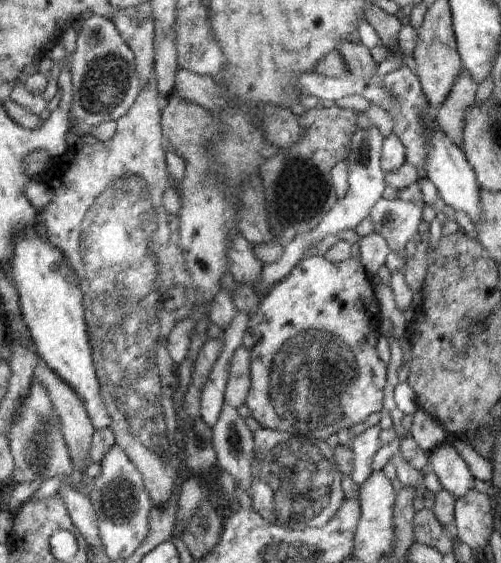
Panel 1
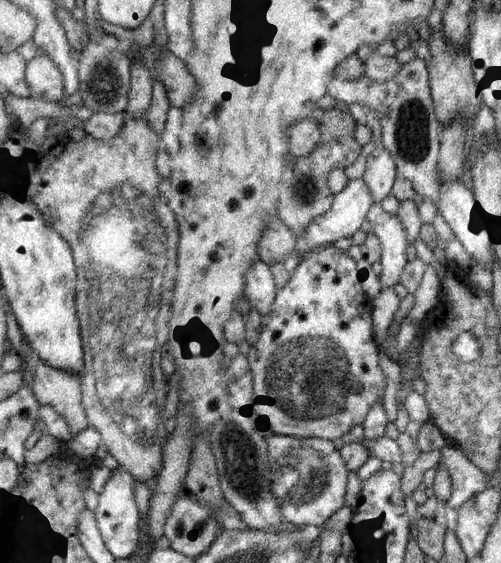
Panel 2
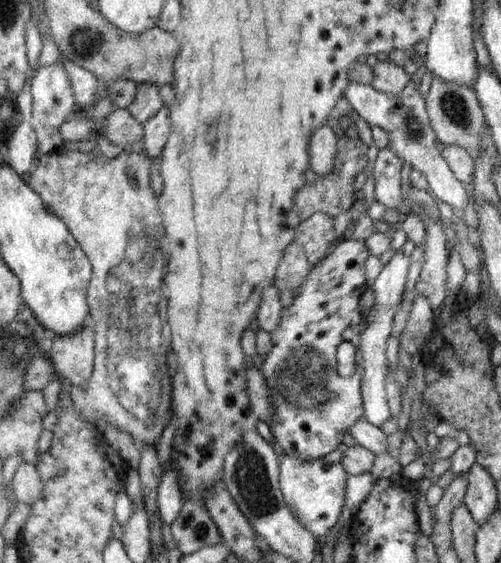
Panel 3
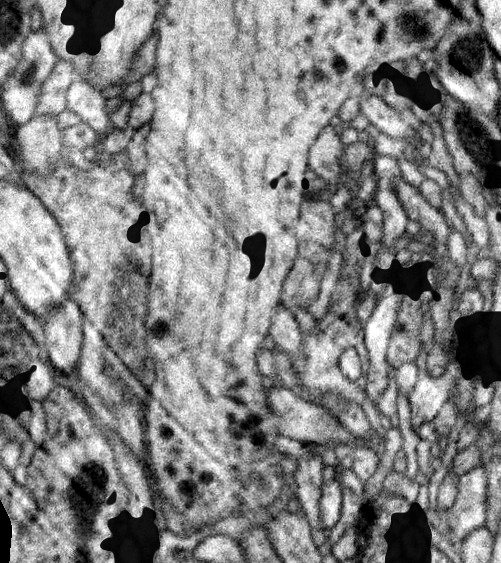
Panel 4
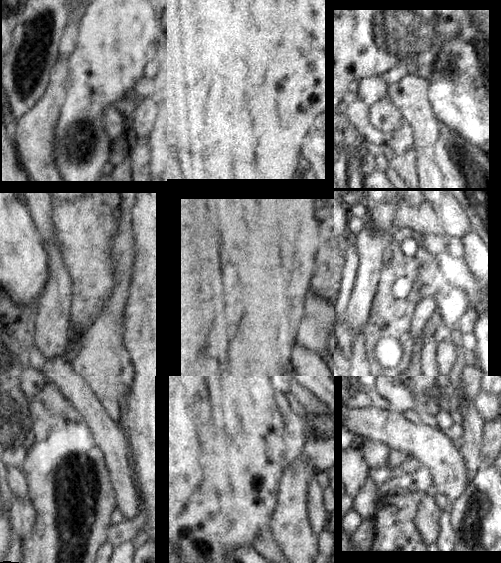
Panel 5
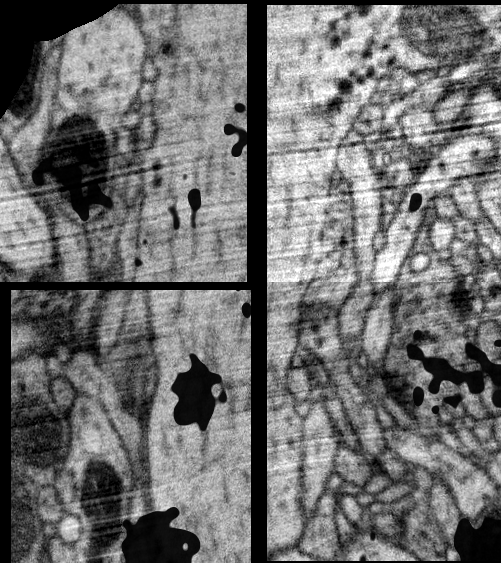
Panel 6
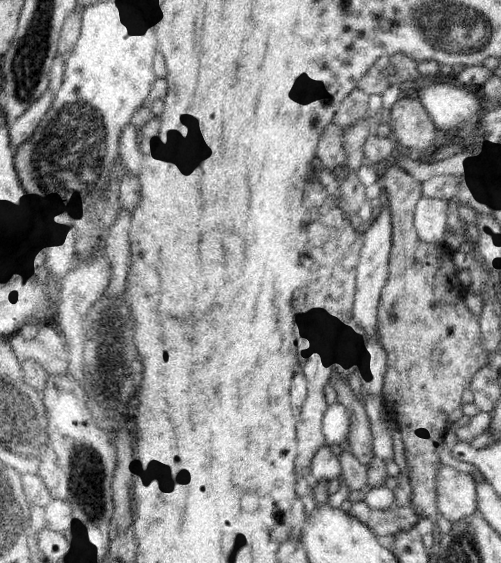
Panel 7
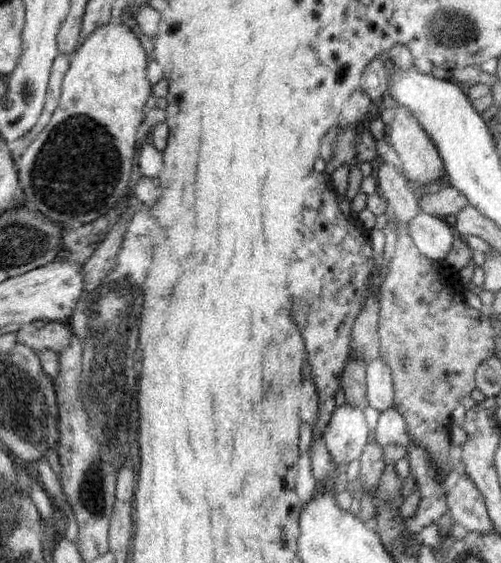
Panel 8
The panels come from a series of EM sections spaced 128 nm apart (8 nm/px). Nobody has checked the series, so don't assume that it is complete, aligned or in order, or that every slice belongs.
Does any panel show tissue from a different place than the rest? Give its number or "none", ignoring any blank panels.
none

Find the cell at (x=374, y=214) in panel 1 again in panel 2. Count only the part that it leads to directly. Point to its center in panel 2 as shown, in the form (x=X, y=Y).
(x=393, y=238)

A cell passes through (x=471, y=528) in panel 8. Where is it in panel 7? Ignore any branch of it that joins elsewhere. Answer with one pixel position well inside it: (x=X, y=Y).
(x=456, y=490)

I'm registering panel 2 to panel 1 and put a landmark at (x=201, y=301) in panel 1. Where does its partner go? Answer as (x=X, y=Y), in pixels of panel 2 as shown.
(x=198, y=300)

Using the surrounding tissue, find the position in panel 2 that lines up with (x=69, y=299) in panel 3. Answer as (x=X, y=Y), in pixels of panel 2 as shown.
(x=57, y=307)

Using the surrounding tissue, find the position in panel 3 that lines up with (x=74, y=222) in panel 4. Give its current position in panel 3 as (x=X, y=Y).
(x=83, y=233)

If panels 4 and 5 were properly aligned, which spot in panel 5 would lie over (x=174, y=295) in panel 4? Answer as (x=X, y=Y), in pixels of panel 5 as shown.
(x=192, y=307)

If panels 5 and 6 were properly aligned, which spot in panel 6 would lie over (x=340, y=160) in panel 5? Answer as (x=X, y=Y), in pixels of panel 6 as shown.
(x=372, y=157)

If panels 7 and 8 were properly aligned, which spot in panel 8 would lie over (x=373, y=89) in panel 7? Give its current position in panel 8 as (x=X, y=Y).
(x=371, y=93)

